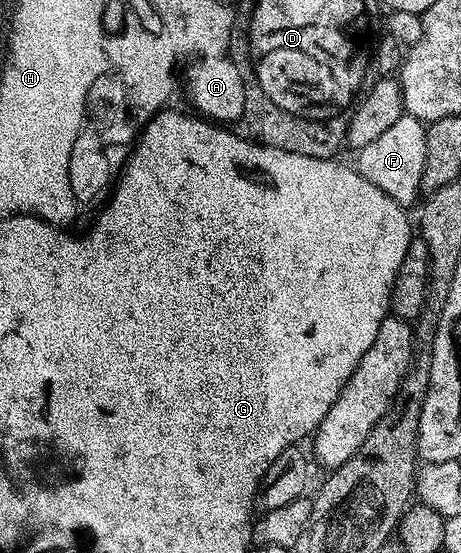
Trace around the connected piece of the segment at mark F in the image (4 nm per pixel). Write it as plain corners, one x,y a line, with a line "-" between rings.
403,116
383,132
383,136
378,136
372,144
367,144
362,150
356,151
355,169
357,173
395,200
395,204
409,208
413,201
418,201
417,194
422,193
421,177
423,176
423,164
425,163
425,153
427,144
425,143
426,123
418,118

